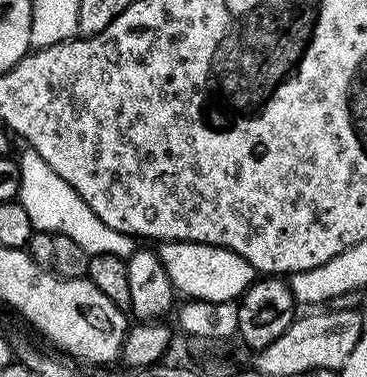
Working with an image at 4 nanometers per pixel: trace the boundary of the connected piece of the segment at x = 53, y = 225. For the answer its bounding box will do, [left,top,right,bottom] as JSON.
[16,148,135,258]

